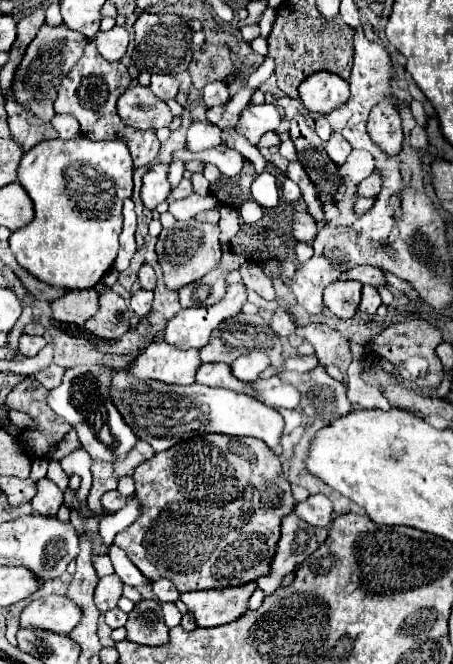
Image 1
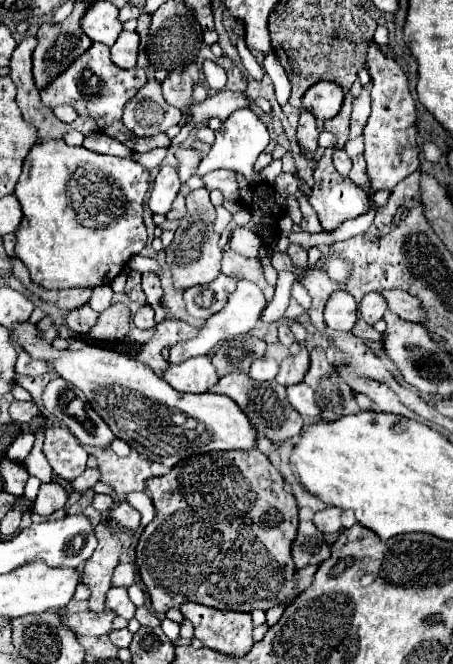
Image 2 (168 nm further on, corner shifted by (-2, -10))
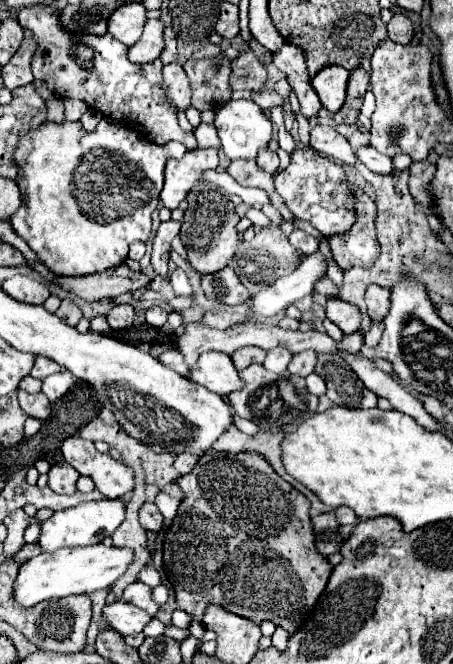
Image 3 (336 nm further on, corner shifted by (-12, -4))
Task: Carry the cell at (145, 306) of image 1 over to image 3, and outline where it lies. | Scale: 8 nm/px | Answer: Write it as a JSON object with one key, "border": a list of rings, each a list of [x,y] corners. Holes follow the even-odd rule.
{"border":[[[150,306],[146,310],[146,322],[154,328],[162,328],[166,324],[166,310],[160,306]]]}

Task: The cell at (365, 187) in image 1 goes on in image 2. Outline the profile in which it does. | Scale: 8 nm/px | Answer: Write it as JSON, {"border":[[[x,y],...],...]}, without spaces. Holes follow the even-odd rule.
{"border":[[[378,44],[368,50],[366,66],[372,78],[372,114],[364,126],[364,158],[374,190],[392,190],[402,178],[410,176],[420,166],[420,148],[416,142],[418,132],[418,110],[414,106],[408,76],[402,66],[392,58],[384,56]]]}

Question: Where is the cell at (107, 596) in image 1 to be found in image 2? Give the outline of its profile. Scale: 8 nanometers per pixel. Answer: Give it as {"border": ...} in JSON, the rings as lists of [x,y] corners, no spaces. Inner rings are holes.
{"border":[[[110,588],[106,596],[106,608],[126,620],[132,620],[136,612],[136,606],[130,602],[126,588]]]}

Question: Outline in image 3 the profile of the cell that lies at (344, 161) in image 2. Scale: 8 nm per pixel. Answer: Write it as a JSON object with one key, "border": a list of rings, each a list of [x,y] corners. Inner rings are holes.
{"border":[[[314,126],[310,130],[310,146],[334,160],[346,162],[350,166],[356,164],[356,154],[352,146],[332,126]]]}

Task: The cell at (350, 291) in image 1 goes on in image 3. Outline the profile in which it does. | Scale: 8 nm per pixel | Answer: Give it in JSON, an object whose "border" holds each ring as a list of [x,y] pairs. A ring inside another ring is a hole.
{"border":[[[330,298],[326,306],[326,318],[330,318],[344,334],[354,334],[360,328],[362,314],[356,304],[348,304],[340,298]]]}

